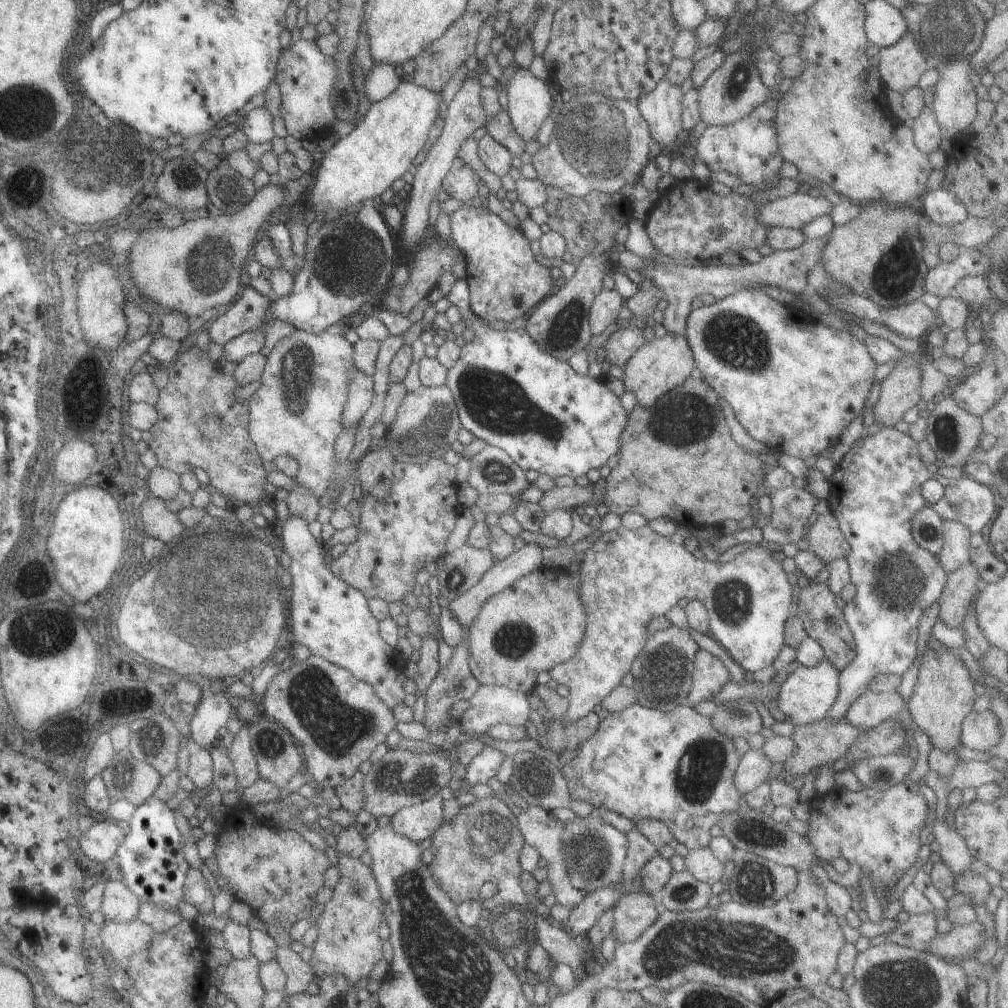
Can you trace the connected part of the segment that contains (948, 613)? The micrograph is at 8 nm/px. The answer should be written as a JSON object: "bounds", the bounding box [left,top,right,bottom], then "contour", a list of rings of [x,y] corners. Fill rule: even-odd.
{"bounds":[937,562,985,627],"contour":[[[969,562],[946,574],[946,581],[937,598],[937,620],[948,627],[959,627],[966,608],[985,584]]]}

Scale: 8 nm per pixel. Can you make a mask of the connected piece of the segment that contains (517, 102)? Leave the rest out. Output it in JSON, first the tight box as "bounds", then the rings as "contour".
{"bounds":[505,68,551,142],"contour":[[[517,68],[505,92],[507,112],[517,136],[525,142],[535,140],[539,126],[551,114],[547,82],[535,78],[527,69]]]}

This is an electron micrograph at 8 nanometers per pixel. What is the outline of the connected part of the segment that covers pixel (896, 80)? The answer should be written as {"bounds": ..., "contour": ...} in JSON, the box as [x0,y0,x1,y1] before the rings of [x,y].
{"bounds":[876,31,927,94],"contour":[[[909,31],[895,44],[880,47],[876,66],[883,87],[899,94],[917,85],[919,76],[927,69],[926,60],[915,46]]]}

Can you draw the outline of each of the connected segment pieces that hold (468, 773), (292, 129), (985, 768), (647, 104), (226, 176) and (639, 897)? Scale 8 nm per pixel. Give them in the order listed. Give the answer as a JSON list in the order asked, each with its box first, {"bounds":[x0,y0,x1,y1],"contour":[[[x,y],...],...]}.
[{"bounds":[463,741,505,786],"contour":[[[495,741],[491,745],[483,744],[479,754],[476,754],[465,765],[463,780],[467,781],[471,786],[483,784],[491,776],[495,776],[499,765],[505,758],[505,755],[497,749]]]},{"bounds":[274,38,336,141],"contour":[[[300,38],[280,50],[275,74],[274,80],[280,90],[279,114],[287,135],[301,141],[333,122],[335,115],[329,95],[336,77],[336,66],[332,57],[322,54],[315,42]]]},{"bounds":[919,759,1005,819],"contour":[[[958,759],[951,774],[945,779],[938,777],[931,769],[928,769],[919,781],[934,792],[936,818],[944,819],[947,811],[946,798],[951,790],[962,790],[965,787],[974,787],[976,789],[985,783],[999,782],[1003,778],[1004,772],[1005,770],[1002,771],[997,767],[993,768],[985,761]]]},{"bounds":[636,78,683,151],"contour":[[[663,78],[653,90],[636,100],[636,107],[648,126],[650,140],[663,150],[672,151],[673,141],[682,130],[680,116],[683,95],[678,86]]]},{"bounds":[205,156,256,213],"contour":[[[222,156],[215,168],[208,172],[205,188],[208,202],[211,202],[215,208],[219,208],[223,213],[238,211],[240,207],[251,200],[256,191],[251,179],[236,173]]]},{"bounds":[610,892,657,943],"contour":[[[643,892],[623,893],[612,906],[613,926],[610,934],[617,943],[630,943],[635,940],[657,918],[654,902],[657,896]]]}]

